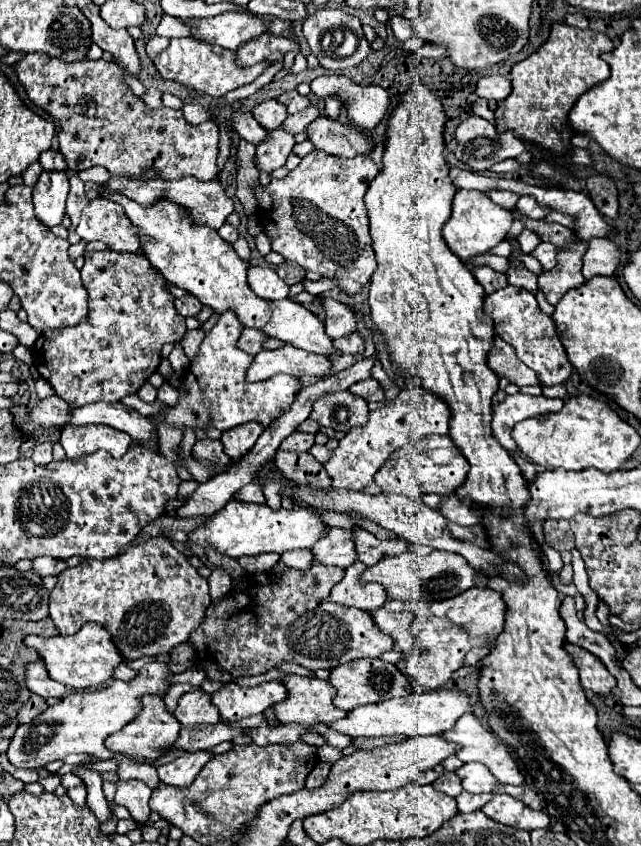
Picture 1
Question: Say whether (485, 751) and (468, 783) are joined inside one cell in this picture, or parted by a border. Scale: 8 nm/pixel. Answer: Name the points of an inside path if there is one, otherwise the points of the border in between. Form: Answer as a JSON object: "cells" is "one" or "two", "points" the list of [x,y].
{"cells":"two","points":[[465,763],[476,762],[485,765],[490,770],[490,773],[492,773],[492,775],[499,781],[499,784],[501,785]]}

